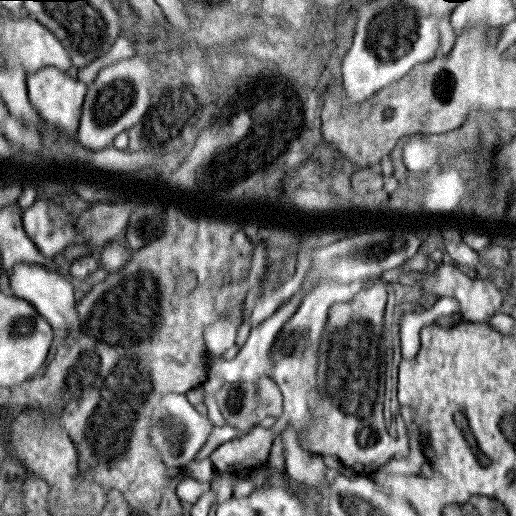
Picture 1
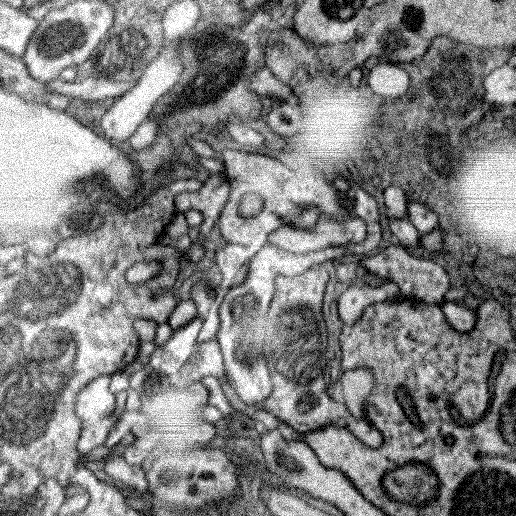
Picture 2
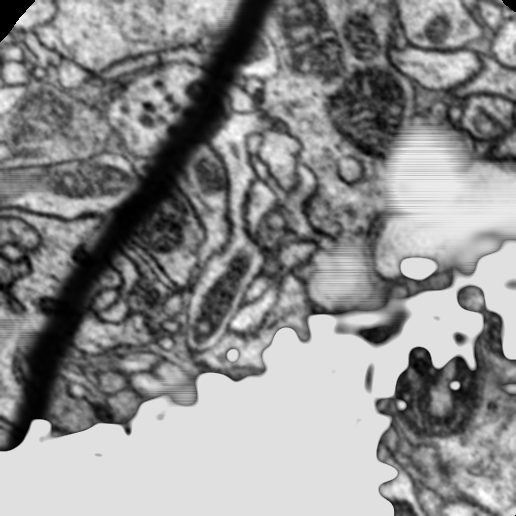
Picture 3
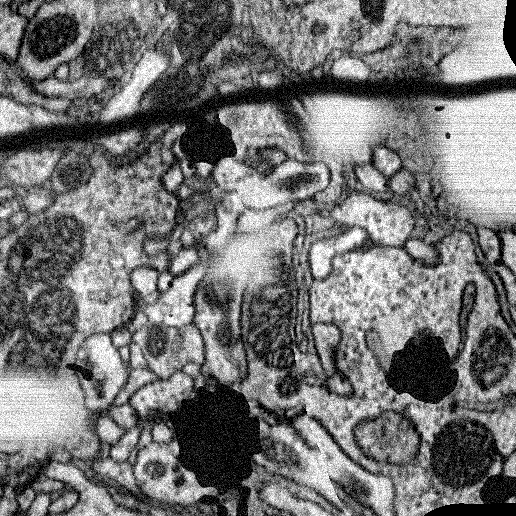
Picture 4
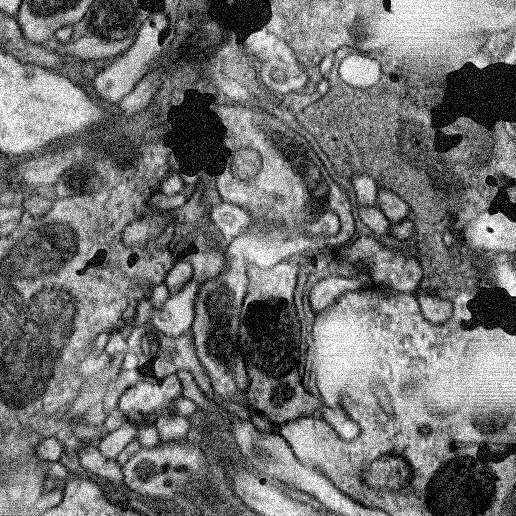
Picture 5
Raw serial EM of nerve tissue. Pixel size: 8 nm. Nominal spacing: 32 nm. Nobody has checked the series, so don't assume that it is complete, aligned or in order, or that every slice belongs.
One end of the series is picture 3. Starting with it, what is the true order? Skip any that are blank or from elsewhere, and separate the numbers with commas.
3, 1, 4, 2, 5

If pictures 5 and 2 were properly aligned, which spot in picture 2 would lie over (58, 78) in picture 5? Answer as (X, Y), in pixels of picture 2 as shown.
(64, 119)

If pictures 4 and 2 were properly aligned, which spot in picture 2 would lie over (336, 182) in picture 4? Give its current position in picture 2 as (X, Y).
(372, 234)

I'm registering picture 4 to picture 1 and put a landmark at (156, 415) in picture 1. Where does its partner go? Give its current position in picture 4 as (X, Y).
(78, 354)

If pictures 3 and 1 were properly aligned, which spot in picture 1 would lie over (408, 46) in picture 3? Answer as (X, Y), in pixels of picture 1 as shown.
(57, 333)

